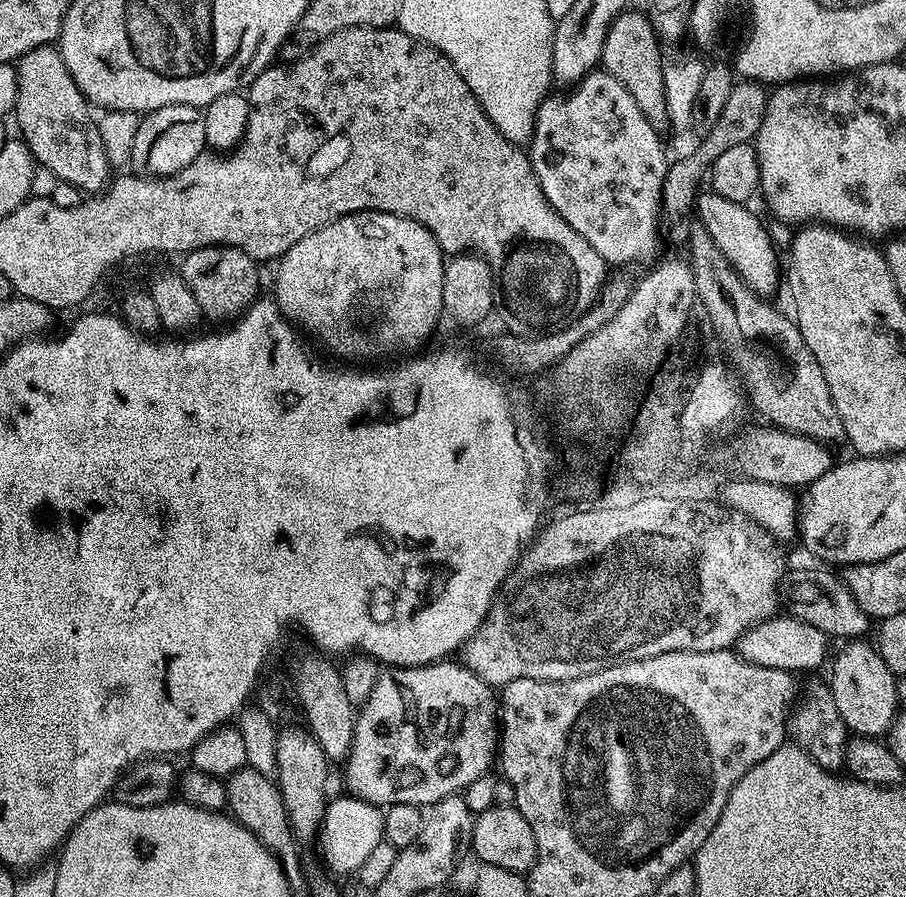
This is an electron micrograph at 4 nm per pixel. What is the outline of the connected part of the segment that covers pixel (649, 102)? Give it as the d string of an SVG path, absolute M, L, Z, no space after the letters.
M625 10L612 20L606 32L606 42L603 43L601 65L603 69L618 78L634 95L638 108L646 114L646 118L657 130L667 125L668 111L666 110L665 79L662 76L665 57L660 50L659 35L655 25L643 12Z

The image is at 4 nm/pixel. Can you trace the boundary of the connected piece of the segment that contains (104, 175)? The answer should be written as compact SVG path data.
M52 46L30 50L20 57L16 76L19 90L14 117L16 116L17 122L20 123L21 133L19 132L19 135L31 150L37 165L54 174L53 177L56 180L70 182L71 185L78 186L85 194L96 196L103 193L111 183L112 167L107 158L102 138L97 134L88 136L89 102L82 94L82 90L78 90L78 86L70 74L70 70L65 66L59 51Z

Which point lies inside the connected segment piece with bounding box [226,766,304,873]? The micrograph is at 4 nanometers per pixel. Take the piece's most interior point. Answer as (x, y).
(254, 800)

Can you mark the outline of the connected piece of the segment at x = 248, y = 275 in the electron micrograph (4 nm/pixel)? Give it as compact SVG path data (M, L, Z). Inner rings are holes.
M215 244L187 253L178 267L178 273L185 280L190 293L197 300L205 317L213 316L220 320L223 316L241 313L257 299L260 288L260 272L257 261L241 248L229 244Z

